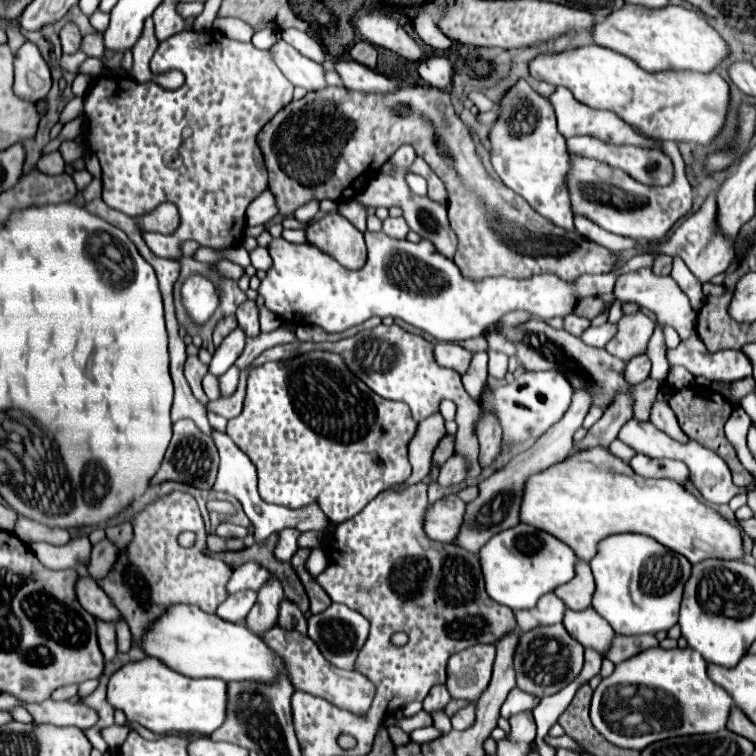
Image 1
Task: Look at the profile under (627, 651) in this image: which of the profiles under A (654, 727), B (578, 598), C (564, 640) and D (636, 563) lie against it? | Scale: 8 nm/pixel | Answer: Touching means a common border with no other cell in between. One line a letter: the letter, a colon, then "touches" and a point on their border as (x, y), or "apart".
A: touches (637, 654)
B: apart
C: apart
D: touches (636, 635)

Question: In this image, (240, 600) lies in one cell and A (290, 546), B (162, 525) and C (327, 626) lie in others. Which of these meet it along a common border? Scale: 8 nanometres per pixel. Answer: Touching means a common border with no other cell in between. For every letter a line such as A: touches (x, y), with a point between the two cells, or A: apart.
A: apart
B: touches (221, 603)
C: apart

